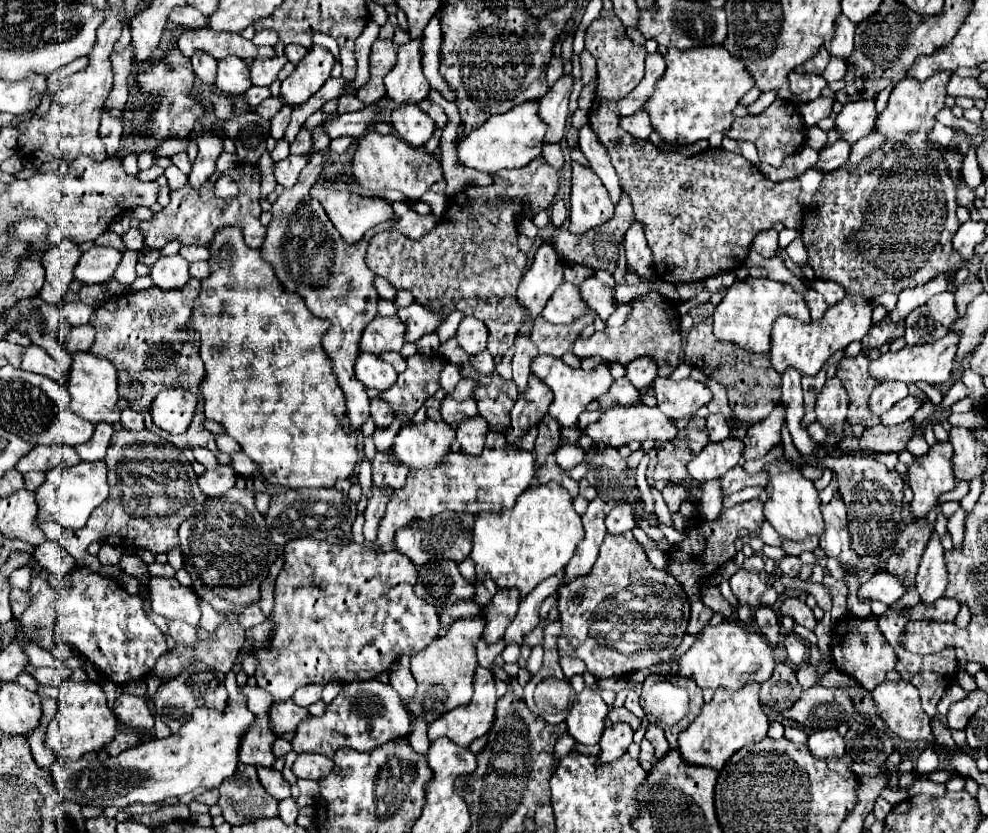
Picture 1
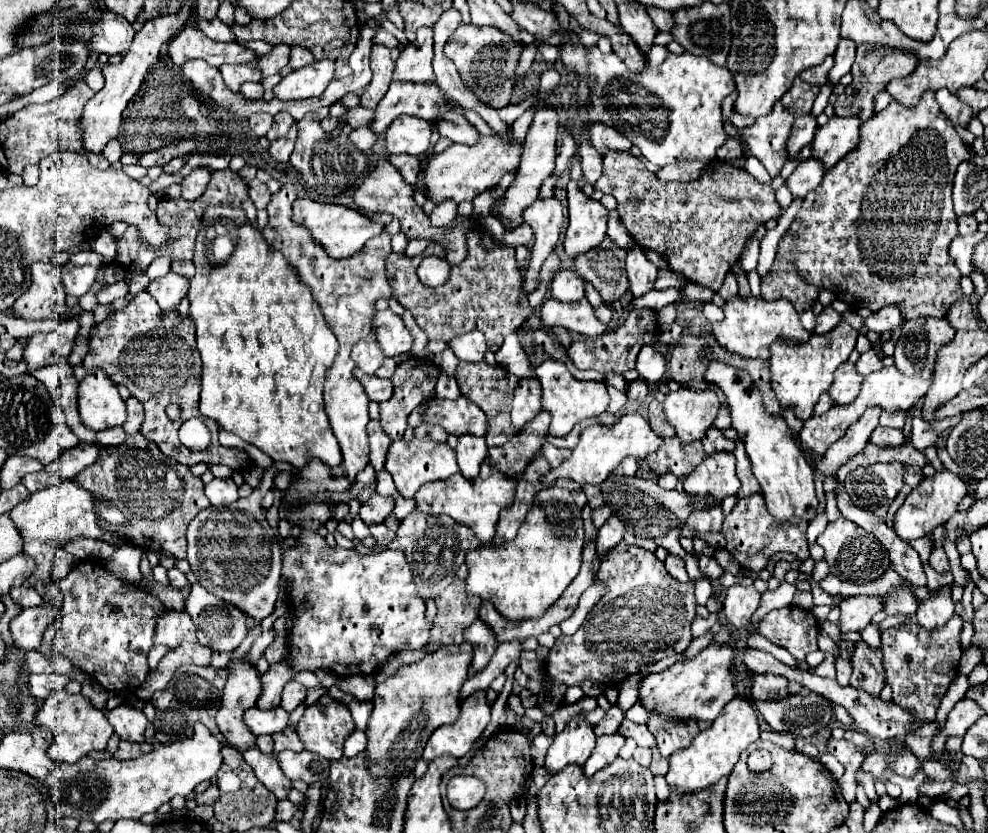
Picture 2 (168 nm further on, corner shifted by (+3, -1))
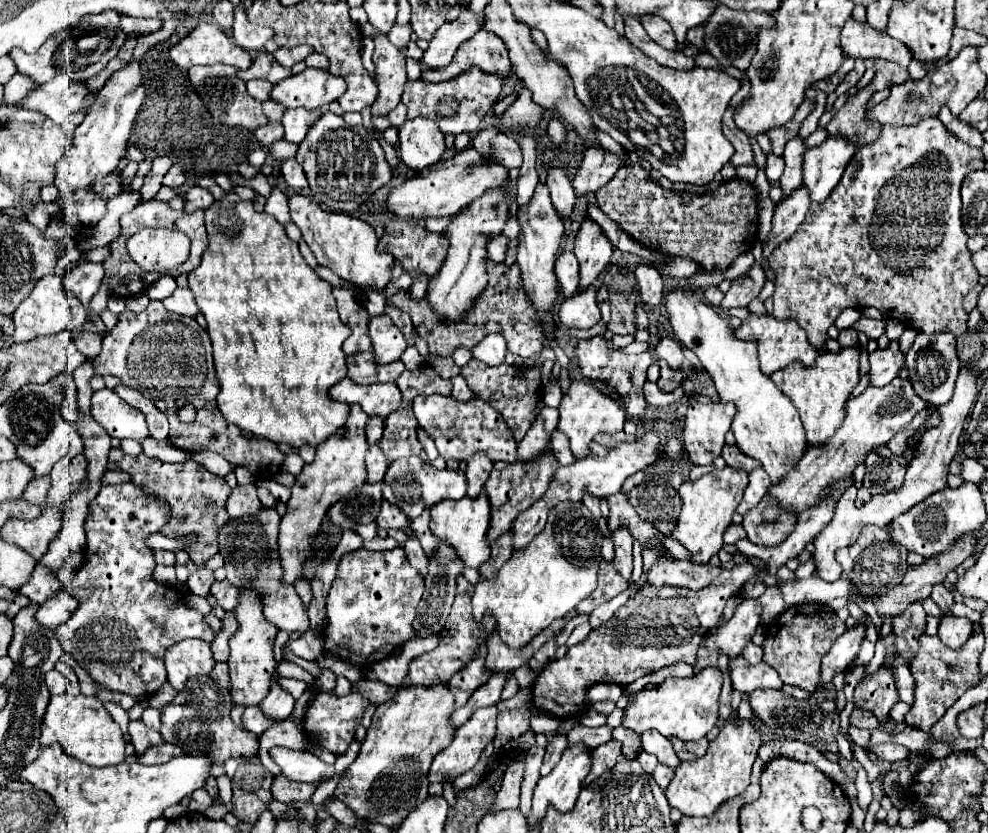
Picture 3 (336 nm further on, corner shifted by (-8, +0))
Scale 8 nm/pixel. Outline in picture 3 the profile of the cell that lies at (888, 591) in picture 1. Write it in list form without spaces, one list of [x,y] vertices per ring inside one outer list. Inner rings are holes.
[[[859,623],[859,627],[847,629],[833,643],[829,653],[825,653],[825,657],[821,659],[821,677],[819,677],[821,687],[833,683],[833,677],[837,673],[845,673],[853,665],[853,659],[857,657],[863,639],[865,639],[865,625]]]

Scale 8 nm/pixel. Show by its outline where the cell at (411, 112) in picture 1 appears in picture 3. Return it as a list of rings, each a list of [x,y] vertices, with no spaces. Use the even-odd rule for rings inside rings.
[[[417,117],[399,127],[399,157],[407,167],[421,171],[441,161],[443,153],[443,133],[433,125],[433,121]]]

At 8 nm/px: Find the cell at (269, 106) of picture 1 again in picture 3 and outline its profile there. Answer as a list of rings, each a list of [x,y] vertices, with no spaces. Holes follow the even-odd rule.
[[[267,123],[265,127],[259,127],[259,129],[255,131],[255,137],[259,139],[261,145],[269,147],[271,143],[283,139],[283,125],[281,125],[281,123]]]

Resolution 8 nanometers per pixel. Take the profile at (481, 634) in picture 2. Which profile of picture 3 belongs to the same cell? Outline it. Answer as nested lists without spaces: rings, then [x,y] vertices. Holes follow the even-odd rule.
[[[483,645],[479,649],[479,653],[481,655],[477,659],[473,659],[461,673],[455,673],[453,679],[447,683],[455,697],[455,709],[463,707],[467,703],[467,699],[473,695],[473,691],[477,687],[481,687],[489,677],[489,673],[485,671],[485,659],[483,659],[487,655],[487,647]]]

